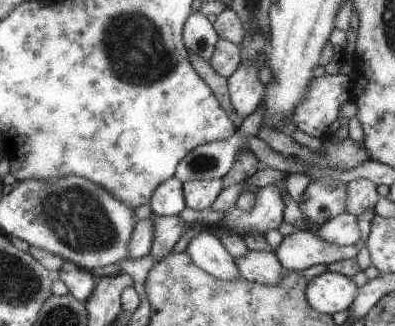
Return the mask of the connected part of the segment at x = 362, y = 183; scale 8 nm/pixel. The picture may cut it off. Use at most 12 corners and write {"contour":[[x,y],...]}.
{"contour":[[358,178],[345,185],[345,212],[357,217],[373,210],[376,186]]}

